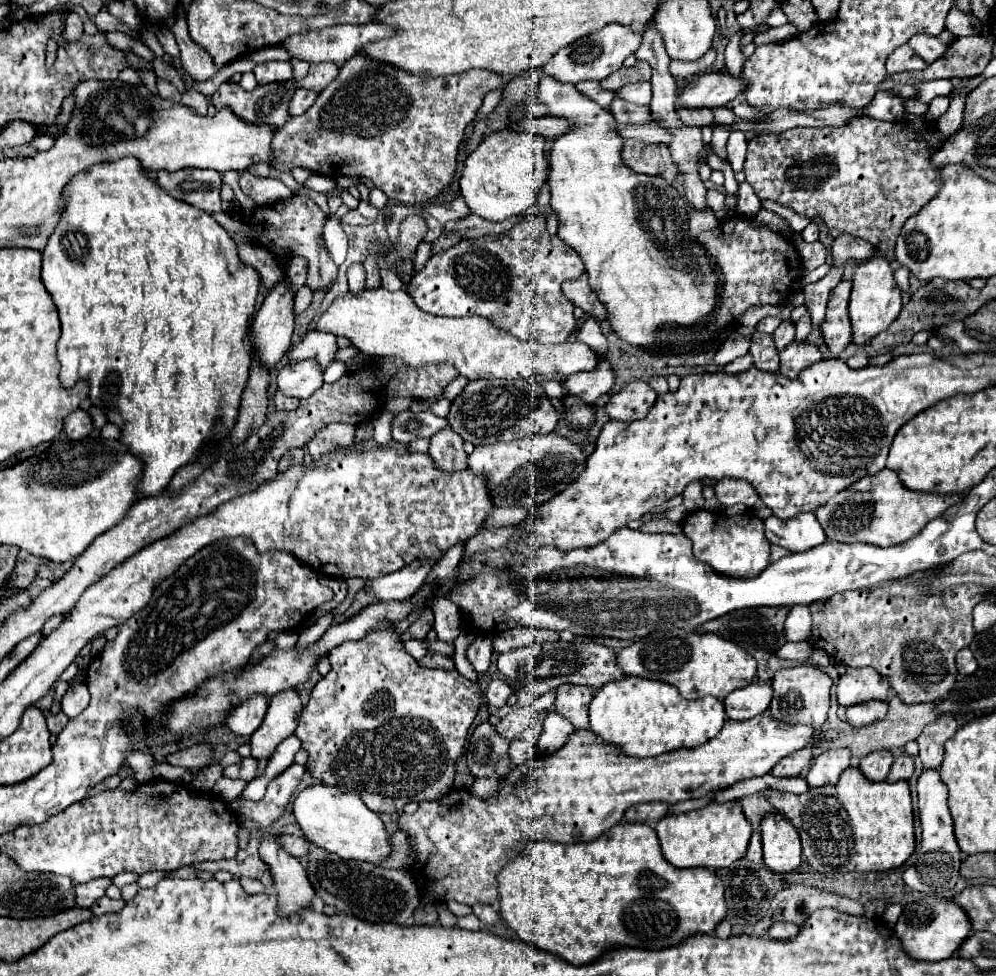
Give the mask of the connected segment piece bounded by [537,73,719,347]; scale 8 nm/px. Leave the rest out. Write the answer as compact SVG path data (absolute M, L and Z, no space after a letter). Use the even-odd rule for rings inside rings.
M543 73L539 77L537 99L549 107L547 115L571 123L567 133L553 139L549 151L547 185L551 191L551 209L559 219L557 235L583 259L589 285L605 303L613 331L631 345L653 347L661 327L693 327L695 323L705 323L717 303L719 273L711 267L703 247L695 239L691 243L687 199L665 179L639 175L623 163L621 147L625 139L617 131L615 117L579 93L575 85L559 83Z

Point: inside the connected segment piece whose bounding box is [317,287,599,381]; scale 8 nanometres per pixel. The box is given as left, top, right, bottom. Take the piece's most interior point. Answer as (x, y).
(380, 323)

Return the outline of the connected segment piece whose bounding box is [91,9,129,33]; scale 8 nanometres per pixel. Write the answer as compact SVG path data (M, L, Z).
M107 9L99 11L91 21L97 25L99 31L123 31L123 33L129 33L127 27L121 21L117 21L113 15L107 13Z

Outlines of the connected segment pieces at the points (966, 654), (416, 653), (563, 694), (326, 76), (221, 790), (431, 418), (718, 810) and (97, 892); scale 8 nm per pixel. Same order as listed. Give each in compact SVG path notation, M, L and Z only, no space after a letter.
M965 647L965 649L959 651L959 655L957 655L957 669L959 669L959 673L963 673L963 675L971 675L971 673L975 673L977 663L975 663L973 653L971 653L969 647Z
M413 639L413 641L407 641L405 643L405 649L407 649L407 653L411 653L417 661L427 653L427 647L419 641L419 639Z
M559 685L557 687L557 701L555 701L555 711L563 715L565 719L571 721L575 729L587 729L587 707L593 699L593 693L589 687L567 687Z
M311 63L307 77L297 81L297 85L305 89L323 91L337 77L337 73L339 73L339 67L335 63Z
M221 777L221 779L215 783L215 793L217 793L217 795L221 795L221 798L225 802L231 803L238 797L238 787L247 787L247 781Z
M405 409L401 413L395 413L391 421L391 435L399 443L411 443L417 437L431 437L443 427L447 427L447 421L433 415L431 411L413 413L411 409Z
M731 801L731 803L711 803L699 811L667 815L657 823L655 831L661 843L661 851L671 865L719 869L729 867L733 861L745 855L753 827L747 821L747 817L743 817L741 805L737 801Z
M95 879L91 883L75 885L75 903L79 907L93 907L99 897L105 895L105 889L111 885L111 879Z

